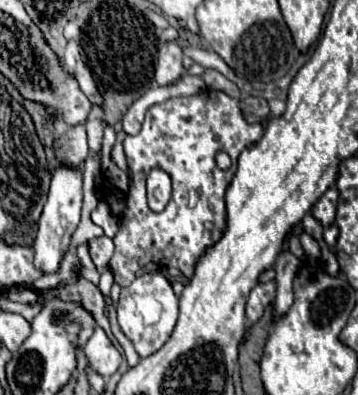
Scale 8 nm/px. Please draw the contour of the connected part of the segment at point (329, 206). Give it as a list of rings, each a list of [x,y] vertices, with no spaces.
[[[331,187],[325,192],[325,195],[315,203],[315,207],[313,207],[311,213],[313,213],[315,219],[321,221],[323,227],[333,225],[338,201],[339,191],[337,191],[336,187]]]

